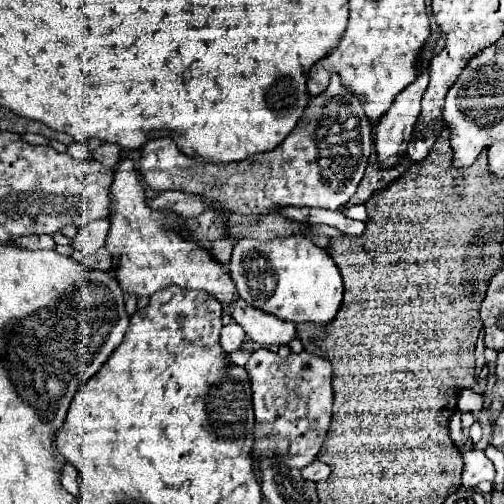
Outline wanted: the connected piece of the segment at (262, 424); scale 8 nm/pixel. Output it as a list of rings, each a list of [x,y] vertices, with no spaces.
[[[260,348],[252,352],[244,368],[250,376],[252,404],[256,414],[252,446],[254,458],[272,458],[292,468],[304,468],[318,456],[332,418],[330,362],[308,352],[280,358],[276,352]]]

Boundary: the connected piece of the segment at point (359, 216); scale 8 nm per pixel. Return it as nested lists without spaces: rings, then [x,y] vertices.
[[[356,204],[356,206],[346,206],[346,208],[342,208],[342,212],[346,214],[346,216],[350,216],[350,218],[354,218],[354,220],[362,220],[362,222],[366,222],[368,220],[368,212],[366,212],[366,206],[362,206],[362,204]]]

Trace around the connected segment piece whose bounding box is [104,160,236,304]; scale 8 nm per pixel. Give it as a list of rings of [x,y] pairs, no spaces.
[[[124,160],[118,164],[110,190],[110,201],[110,229],[104,247],[112,256],[110,270],[114,270],[114,278],[118,280],[124,294],[134,294],[142,298],[152,296],[154,292],[170,284],[176,284],[182,288],[204,290],[222,304],[232,304],[236,300],[236,286],[228,270],[218,264],[212,254],[208,254],[194,242],[184,240],[180,234],[168,232],[164,228],[164,224],[174,218],[174,212],[148,210],[144,188],[138,180],[132,160]]]

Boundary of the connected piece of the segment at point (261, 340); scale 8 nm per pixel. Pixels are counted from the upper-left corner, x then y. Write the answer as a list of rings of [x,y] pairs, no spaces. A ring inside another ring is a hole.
[[[236,300],[234,306],[228,306],[230,316],[238,322],[246,336],[262,346],[288,344],[296,336],[296,328],[290,322],[282,322],[280,318],[270,318],[270,314],[262,314],[262,310],[250,310],[246,302]]]

